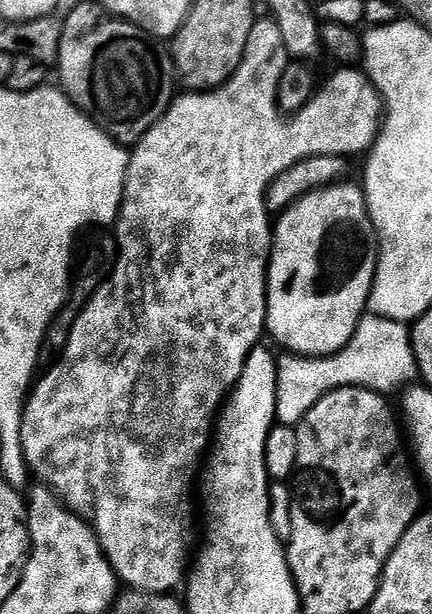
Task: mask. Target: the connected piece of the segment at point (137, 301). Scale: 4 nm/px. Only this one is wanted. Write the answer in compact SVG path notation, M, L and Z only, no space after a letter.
M269 16L259 17L255 21L252 32L248 36L248 48L244 48L244 56L242 63L236 68L236 72L227 80L223 86L219 86L217 90L209 92L186 92L175 97L174 101L170 103L170 107L166 109L166 115L161 118L154 127L144 135L139 142L133 147L132 153L129 155L130 163L126 169L126 187L122 193L122 209L118 211L118 221L116 223L116 237L118 239L118 261L115 262L113 271L106 283L101 286L97 292L90 297L90 303L84 308L84 312L80 316L80 320L76 320L76 324L70 330L70 339L66 345L65 350L62 351L61 358L49 367L50 370L46 375L43 373L41 377L35 381L26 403L26 415L22 418L22 443L24 444L24 456L26 457L26 465L30 467L33 477L41 480L45 485L49 486L62 502L68 507L71 512L77 514L79 518L84 519L85 522L90 523L94 528L94 535L98 538L98 543L102 545L102 550L106 553L106 558L110 561L110 567L114 570L115 575L123 583L126 582L127 587L133 588L138 592L145 592L150 596L162 596L167 592L174 592L174 589L183 585L184 579L188 574L188 563L192 558L192 550L190 554L190 545L195 545L196 534L194 538L194 510L196 514L196 502L190 499L190 489L195 489L196 479L200 474L200 467L203 465L204 459L207 457L208 451L212 445L212 435L216 430L216 419L224 405L229 399L230 392L240 380L240 376L244 372L244 364L248 360L248 356L252 353L258 345L263 341L264 335L267 333L266 329L266 279L268 277L268 267L270 265L270 252L272 249L272 215L266 208L266 193L272 184L272 180L276 180L276 176L280 176L280 172L288 172L288 168L292 168L292 164L296 164L305 158L312 156L340 156L344 159L349 159L350 154L365 155L374 146L374 141L378 138L378 133L382 131L382 119L384 117L384 103L382 101L382 93L376 89L370 82L369 76L361 69L350 68L345 71L346 82L330 82L326 87L319 89L316 94L316 104L303 106L300 112L292 115L285 115L278 107L278 89L280 88L280 80L284 76L288 65L288 55L284 48L284 39L280 37L280 28L276 28L274 19Z

